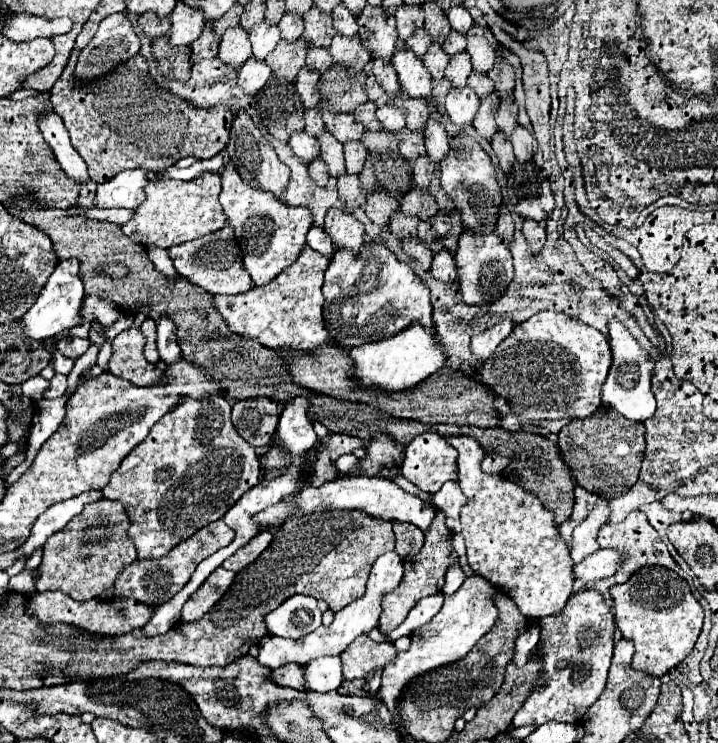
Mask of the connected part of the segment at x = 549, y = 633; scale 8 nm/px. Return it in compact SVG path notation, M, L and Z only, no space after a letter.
M590 588L574 592L562 612L540 618L538 628L538 656L542 660L542 670L530 696L516 712L512 726L540 726L550 720L578 724L606 686L606 676L614 650L614 614L604 604L602 594Z

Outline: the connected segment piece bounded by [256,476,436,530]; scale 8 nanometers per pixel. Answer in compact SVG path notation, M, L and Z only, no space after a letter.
M354 476L354 478L336 478L330 482L324 482L322 486L314 488L310 484L302 484L302 490L296 492L290 500L280 502L276 506L270 506L268 510L262 510L260 514L256 514L256 522L262 524L264 528L272 528L272 526L280 526L284 520L288 520L290 516L296 514L310 514L314 510L322 510L322 508L340 508L340 510L364 510L376 518L384 518L384 520L402 520L402 522L410 522L414 526L418 526L420 530L428 530L428 526L432 524L432 518L436 516L436 510L420 500L414 494L404 492L396 482L390 482L386 478L364 478L364 476Z

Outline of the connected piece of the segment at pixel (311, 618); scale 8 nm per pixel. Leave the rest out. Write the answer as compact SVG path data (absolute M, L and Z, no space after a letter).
M292 596L266 616L270 634L282 638L300 638L322 624L322 612L312 596Z

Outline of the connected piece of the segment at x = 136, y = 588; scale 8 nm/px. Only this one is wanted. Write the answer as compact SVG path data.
M222 520L212 522L210 526L204 526L202 530L198 530L198 534L192 534L186 542L180 542L178 546L174 546L174 550L170 550L170 554L166 554L166 558L156 558L154 562L150 562L150 558L146 558L146 562L132 562L130 566L126 566L126 570L122 570L122 574L118 574L114 588L118 598L134 598L138 602L144 604L156 604L160 606L162 602L168 602L176 592L180 592L190 576L194 574L196 566L212 556L216 550L228 546L234 540L234 530L230 526L226 526Z

